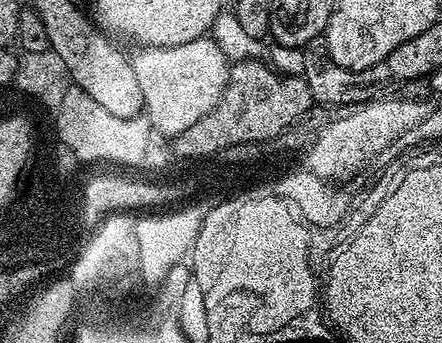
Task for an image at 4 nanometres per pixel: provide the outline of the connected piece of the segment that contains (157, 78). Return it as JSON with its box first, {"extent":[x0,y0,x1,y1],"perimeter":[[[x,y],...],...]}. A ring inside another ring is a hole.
{"extent":[132,38,231,138],"perimeter":[[[202,38],[183,42],[179,46],[141,46],[136,49],[137,53],[132,53],[133,69],[135,78],[139,78],[139,90],[143,90],[143,109],[150,125],[157,128],[168,138],[176,138],[187,130],[187,126],[195,126],[203,114],[207,114],[219,102],[219,98],[225,89],[225,83],[229,77],[231,67],[230,61],[212,38]]]}

